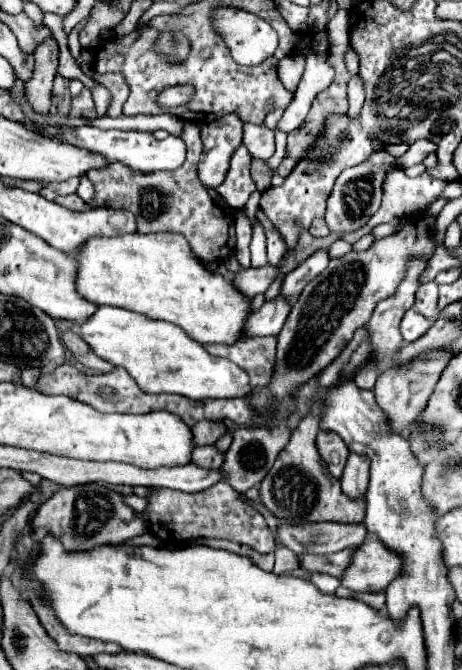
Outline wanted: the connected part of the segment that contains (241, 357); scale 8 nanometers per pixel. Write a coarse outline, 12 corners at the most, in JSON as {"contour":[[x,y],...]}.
{"contour":[[276,336],[234,346],[206,344],[212,356],[230,358],[250,376],[252,388],[274,370]]}

